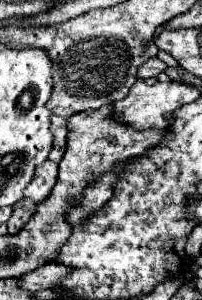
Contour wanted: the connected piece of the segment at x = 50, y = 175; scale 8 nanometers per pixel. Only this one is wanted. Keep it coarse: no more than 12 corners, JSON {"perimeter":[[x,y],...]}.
{"perimeter":[[46,159],[36,167],[24,197],[42,203],[58,179],[58,165]]}

